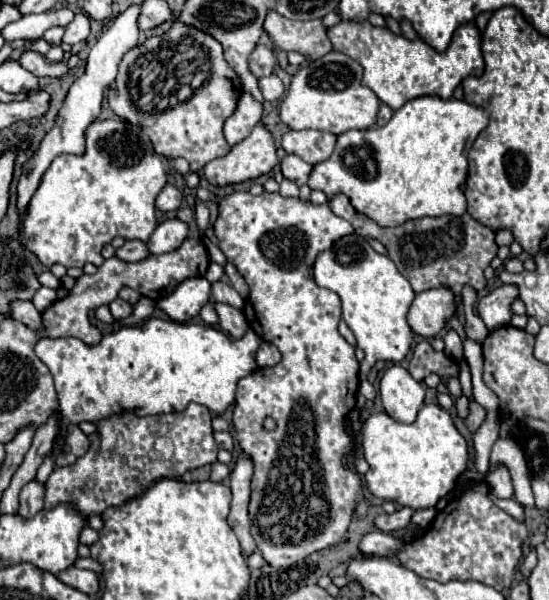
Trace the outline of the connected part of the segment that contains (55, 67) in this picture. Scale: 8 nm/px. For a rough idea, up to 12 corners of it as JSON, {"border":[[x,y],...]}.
{"border":[[24,49],[18,61],[36,77],[64,77],[66,63],[48,65],[40,53]]}

